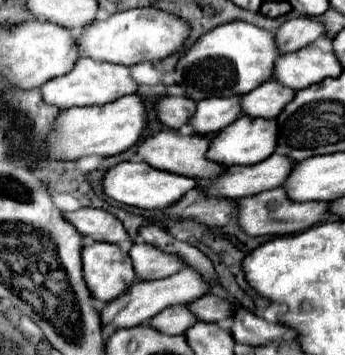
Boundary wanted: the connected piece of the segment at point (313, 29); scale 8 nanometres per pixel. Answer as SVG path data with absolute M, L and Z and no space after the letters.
M293 18L283 22L275 32L275 46L281 54L299 50L301 46L307 46L315 42L319 36L325 34L325 28L315 18Z

